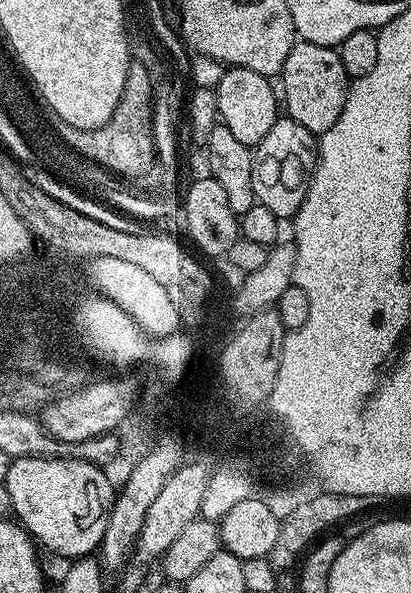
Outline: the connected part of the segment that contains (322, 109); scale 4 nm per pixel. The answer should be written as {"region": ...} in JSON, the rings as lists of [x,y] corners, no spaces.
{"region":[[[296,41],[289,52],[289,60],[285,60],[283,65],[281,81],[281,102],[286,117],[297,120],[301,128],[309,128],[309,132],[316,136],[322,136],[326,130],[333,128],[333,124],[337,124],[337,116],[341,116],[341,108],[345,108],[349,85],[345,64],[341,64],[338,49]]]}

